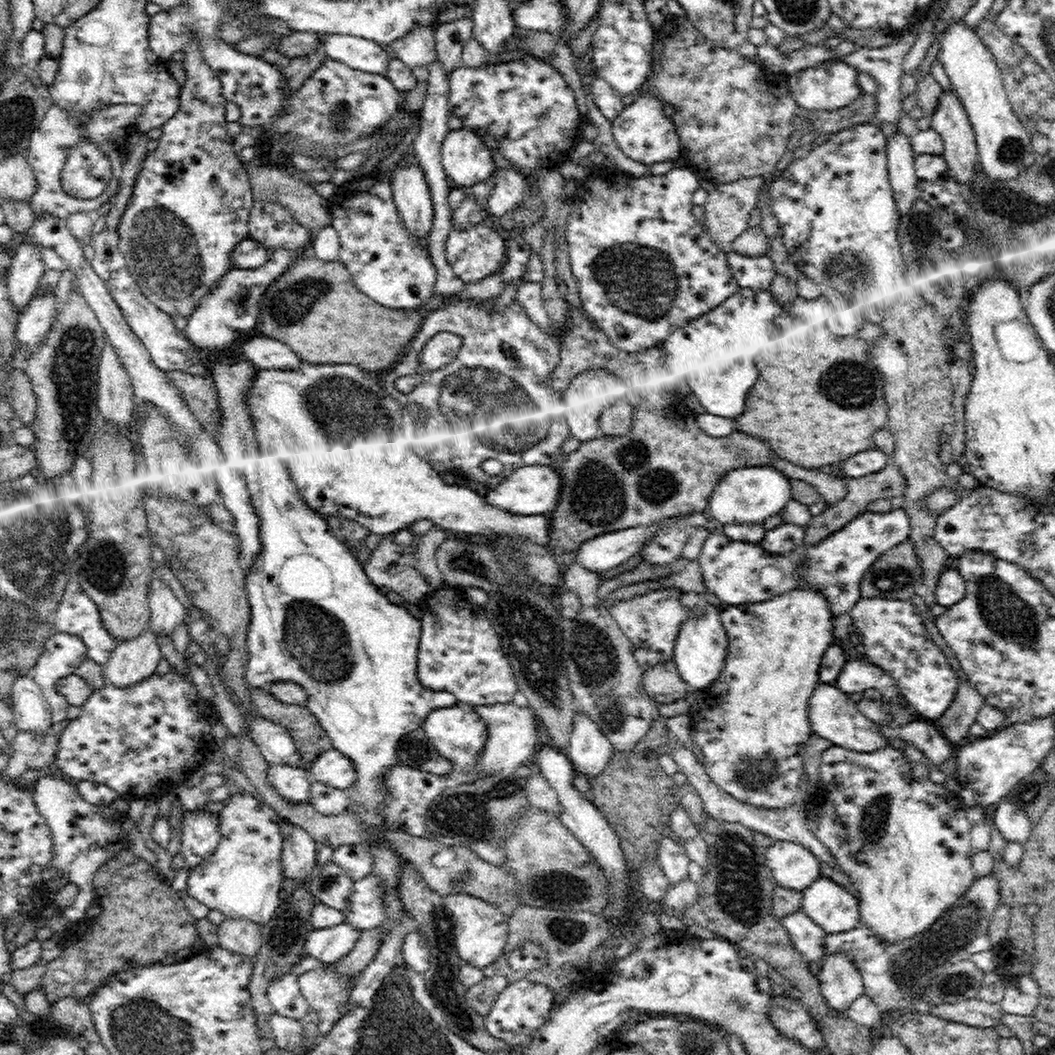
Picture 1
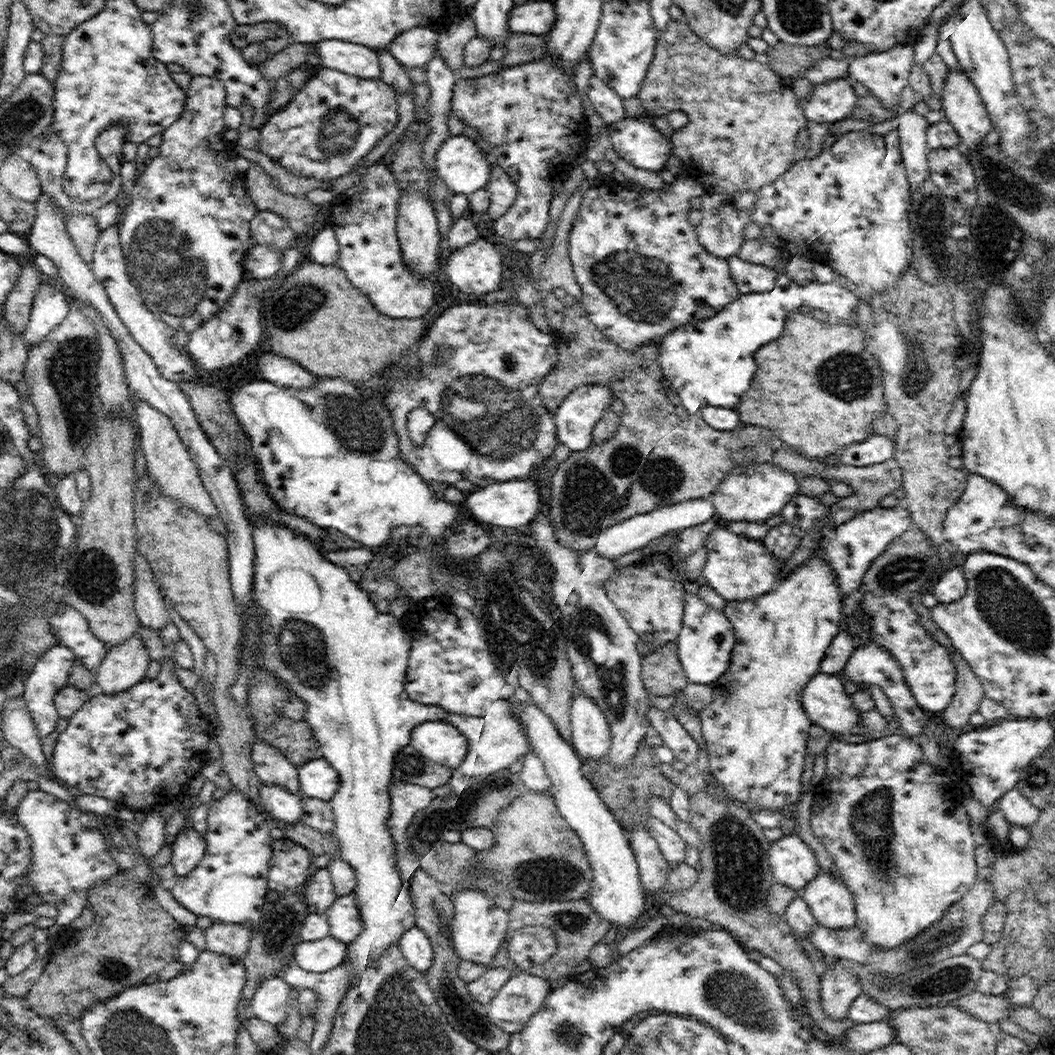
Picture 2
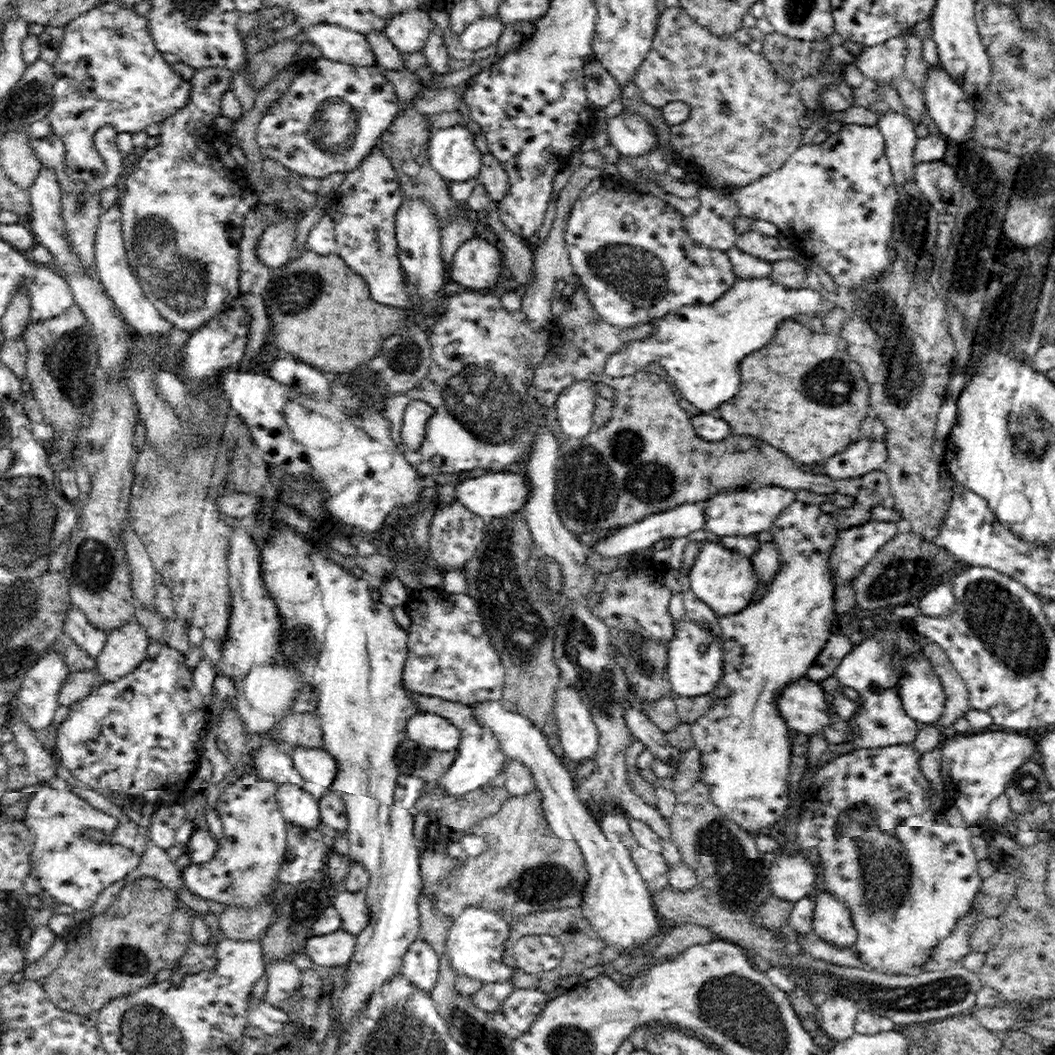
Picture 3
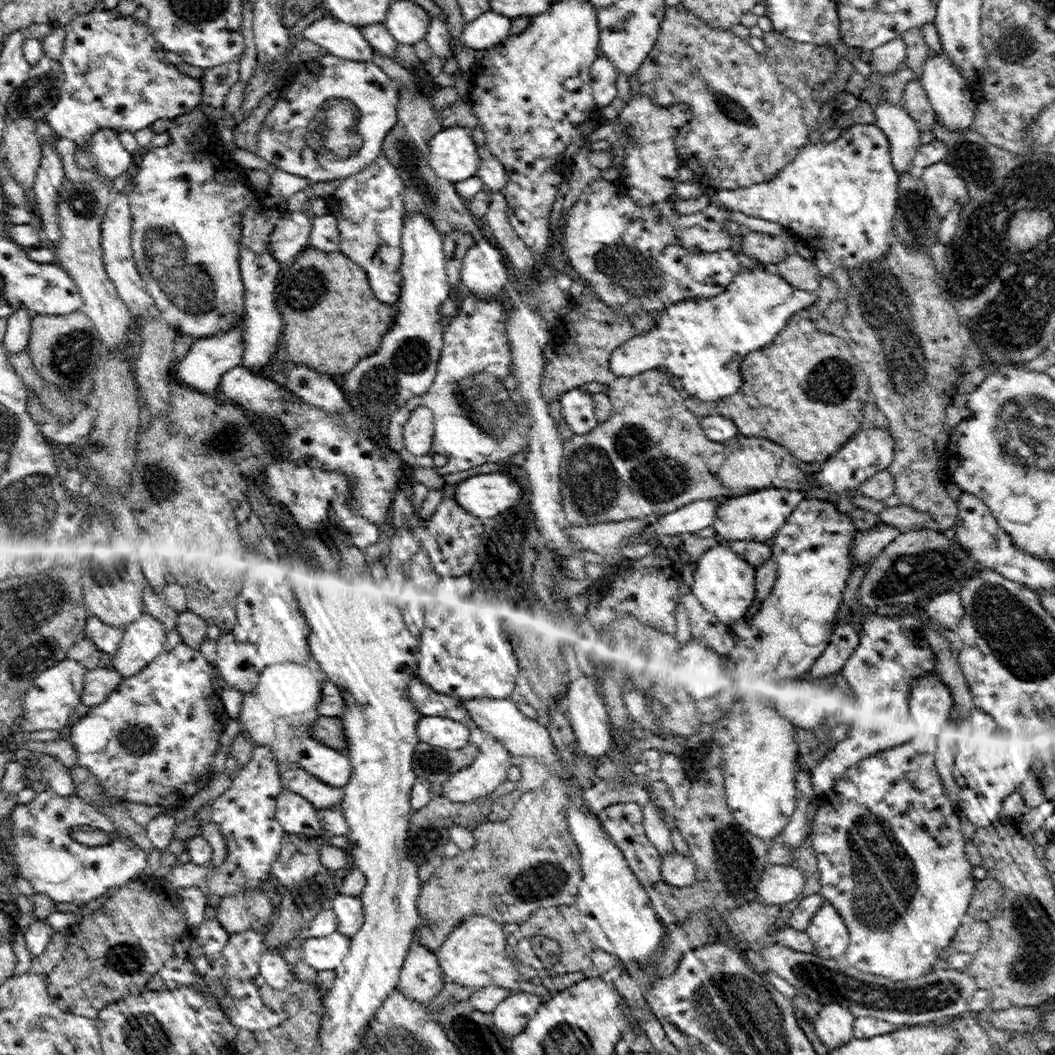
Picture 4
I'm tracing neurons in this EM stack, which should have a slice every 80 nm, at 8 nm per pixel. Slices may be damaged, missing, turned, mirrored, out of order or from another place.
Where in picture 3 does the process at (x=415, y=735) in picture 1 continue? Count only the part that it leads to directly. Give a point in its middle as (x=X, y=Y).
(x=413, y=759)

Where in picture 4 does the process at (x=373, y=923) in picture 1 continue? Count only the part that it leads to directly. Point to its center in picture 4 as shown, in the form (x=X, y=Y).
(x=348, y=909)

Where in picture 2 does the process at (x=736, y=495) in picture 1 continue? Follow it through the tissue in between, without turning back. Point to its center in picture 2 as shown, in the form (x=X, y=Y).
(x=756, y=493)

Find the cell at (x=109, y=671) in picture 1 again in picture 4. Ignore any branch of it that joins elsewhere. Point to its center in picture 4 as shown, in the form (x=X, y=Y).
(x=144, y=640)

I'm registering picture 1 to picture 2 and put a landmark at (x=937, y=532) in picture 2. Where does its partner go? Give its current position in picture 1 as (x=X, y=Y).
(x=936, y=540)

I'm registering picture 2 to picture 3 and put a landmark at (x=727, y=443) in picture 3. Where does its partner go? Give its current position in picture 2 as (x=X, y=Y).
(x=741, y=434)

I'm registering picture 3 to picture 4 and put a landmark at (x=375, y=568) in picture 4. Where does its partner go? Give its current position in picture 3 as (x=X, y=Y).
(x=372, y=567)

